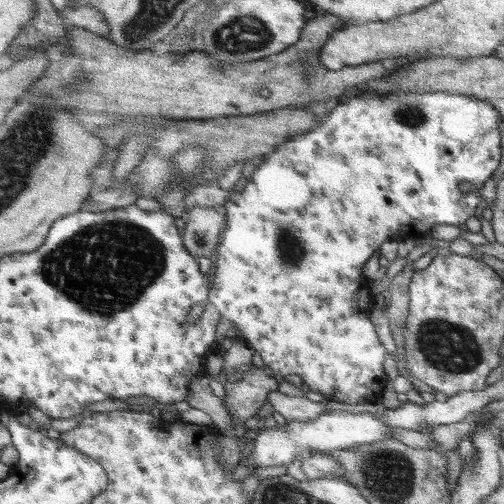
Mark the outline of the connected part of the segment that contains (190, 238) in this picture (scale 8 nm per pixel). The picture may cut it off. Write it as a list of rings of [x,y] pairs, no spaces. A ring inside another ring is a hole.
[[[224,204],[212,208],[194,206],[185,214],[185,247],[194,258],[214,255],[226,226],[225,214]]]

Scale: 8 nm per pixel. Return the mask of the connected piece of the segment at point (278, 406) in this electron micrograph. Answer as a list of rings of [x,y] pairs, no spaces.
[[[278,391],[270,392],[267,399],[274,407],[274,411],[282,415],[287,422],[308,422],[332,412],[323,402],[312,402],[306,397],[287,396]]]

